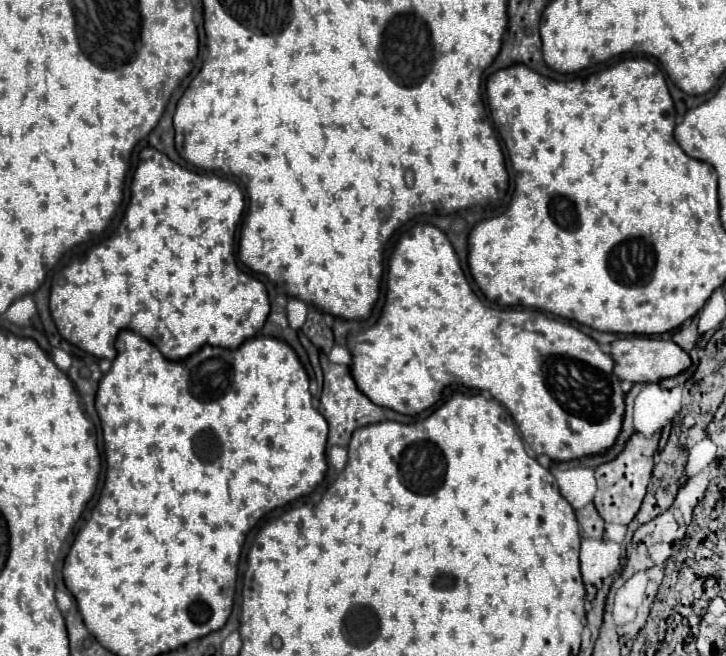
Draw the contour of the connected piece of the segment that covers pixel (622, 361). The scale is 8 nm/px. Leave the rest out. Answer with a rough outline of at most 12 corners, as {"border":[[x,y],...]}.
{"border":[[672,339],[614,341],[614,375],[658,383],[684,373],[690,355]]}

